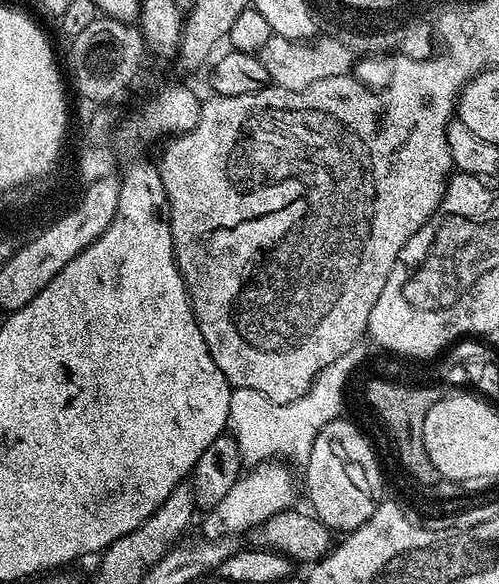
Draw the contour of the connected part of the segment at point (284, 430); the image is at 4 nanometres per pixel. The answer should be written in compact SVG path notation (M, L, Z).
M359 342L347 353L343 353L343 357L327 365L327 369L319 372L307 394L296 399L294 403L273 403L255 389L234 387L231 393L228 430L237 439L242 460L246 464L256 465L280 457L285 461L294 459L297 465L304 465L309 459L311 445L315 445L319 429L342 418L344 411L341 410L345 407L345 382L348 381L349 374L366 357L365 346L364 342Z

